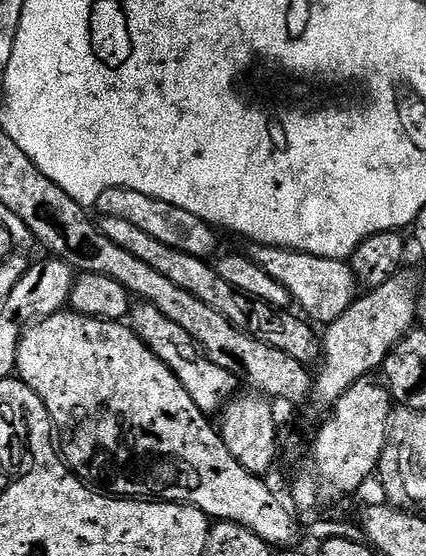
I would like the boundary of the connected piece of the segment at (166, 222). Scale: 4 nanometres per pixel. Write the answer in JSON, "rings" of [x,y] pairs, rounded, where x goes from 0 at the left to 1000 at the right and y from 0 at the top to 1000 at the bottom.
{"rings":[[[261,338],[225,358],[223,372],[237,374],[232,379],[246,388],[272,388],[310,401],[324,414],[340,415],[354,428],[385,437],[390,444],[441,453],[451,460],[486,462],[486,453],[507,439],[505,428],[498,426],[500,412],[465,392],[455,392],[455,385],[437,385],[437,378],[418,378],[390,363],[343,356],[343,349],[324,349],[324,342]]]}

